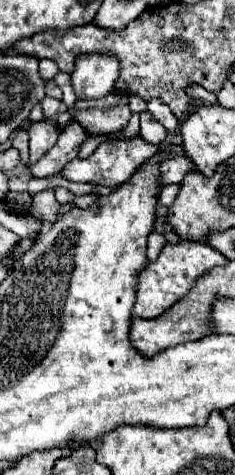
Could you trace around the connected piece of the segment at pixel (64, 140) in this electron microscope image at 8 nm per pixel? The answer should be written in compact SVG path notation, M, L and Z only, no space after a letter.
M69 122L61 134L59 134L59 140L55 142L55 146L33 166L29 166L31 174L35 178L47 178L47 176L53 176L53 174L59 174L61 168L77 158L77 152L79 152L79 146L89 138L87 130L77 122Z

